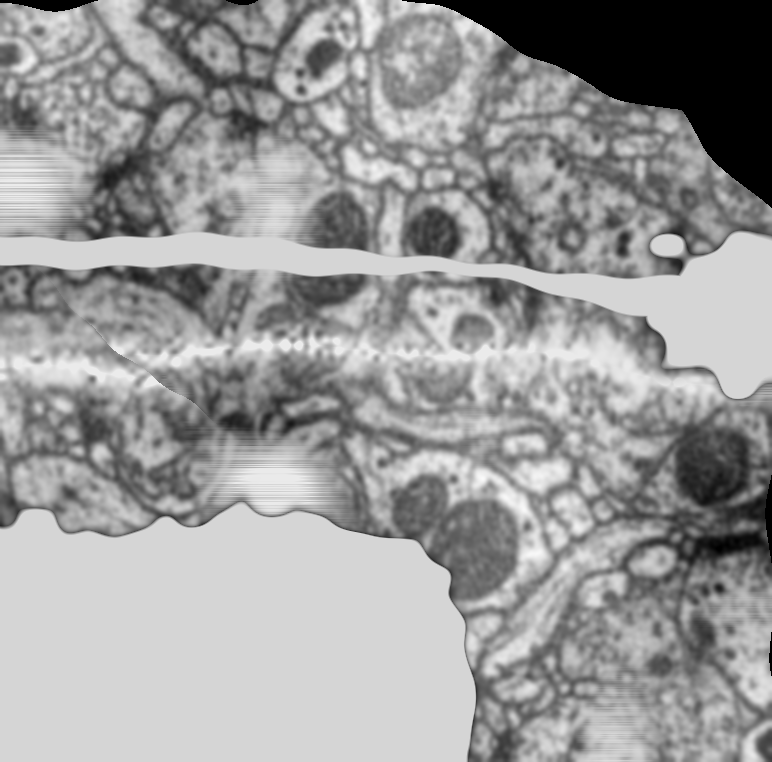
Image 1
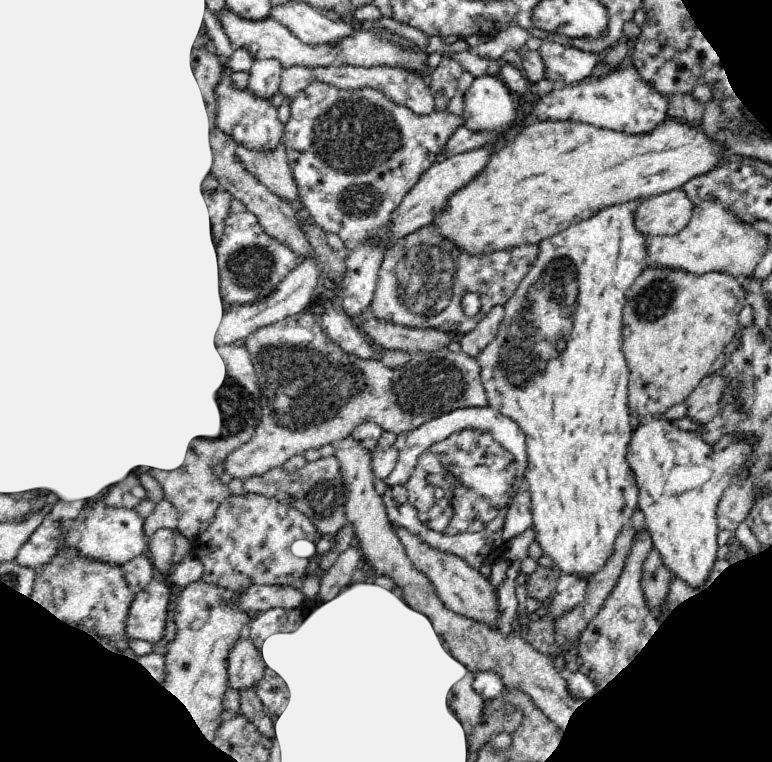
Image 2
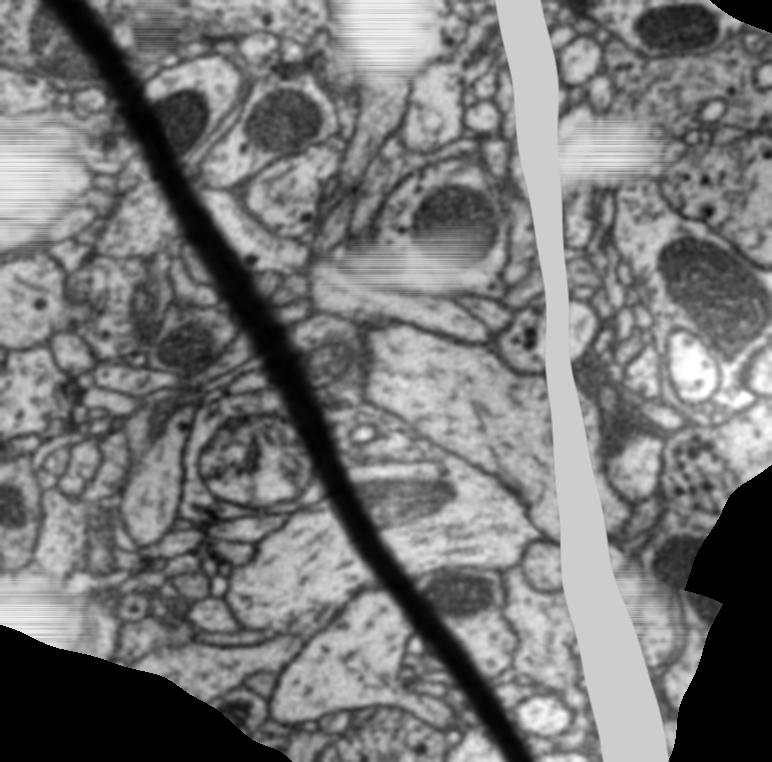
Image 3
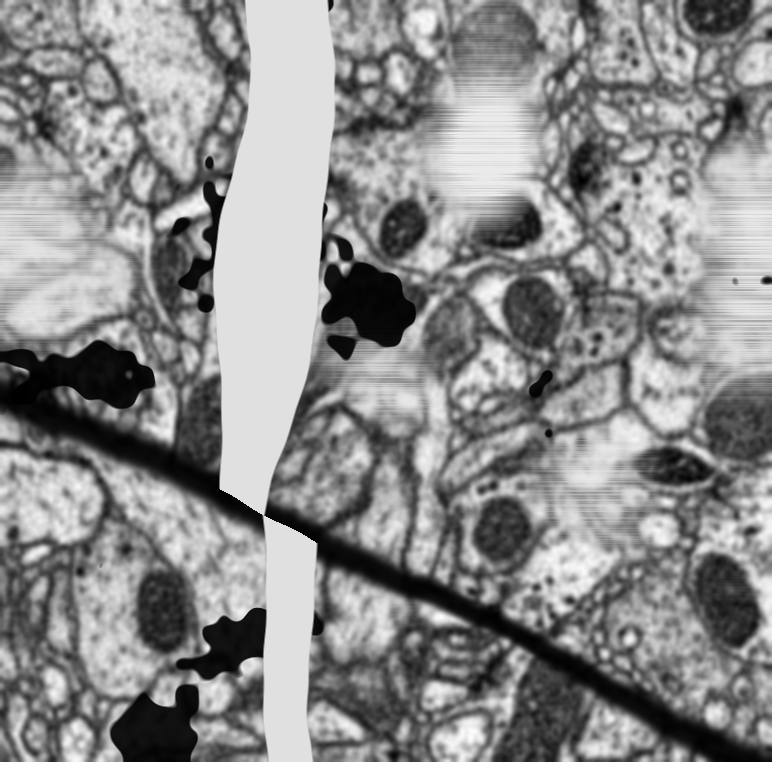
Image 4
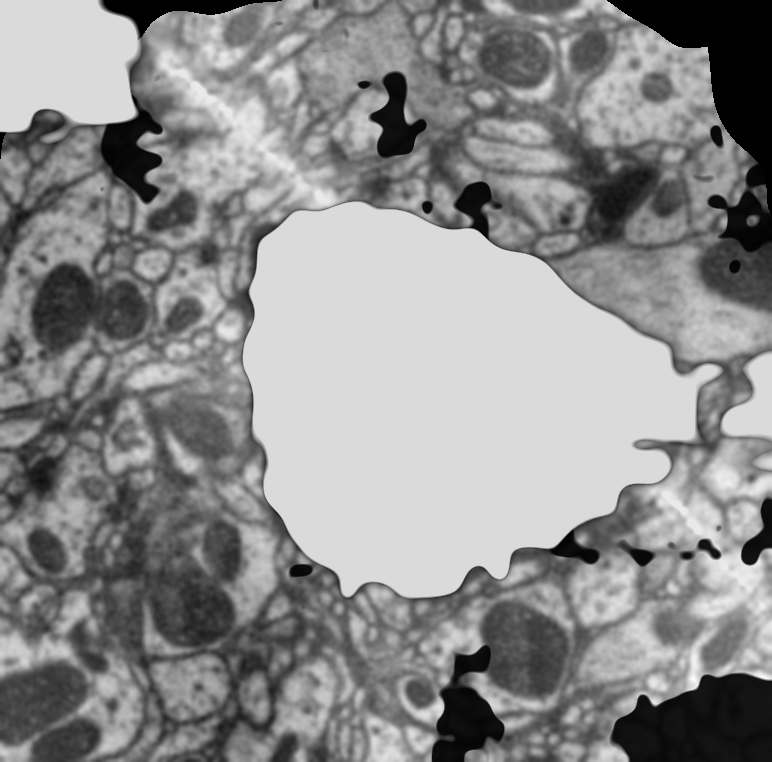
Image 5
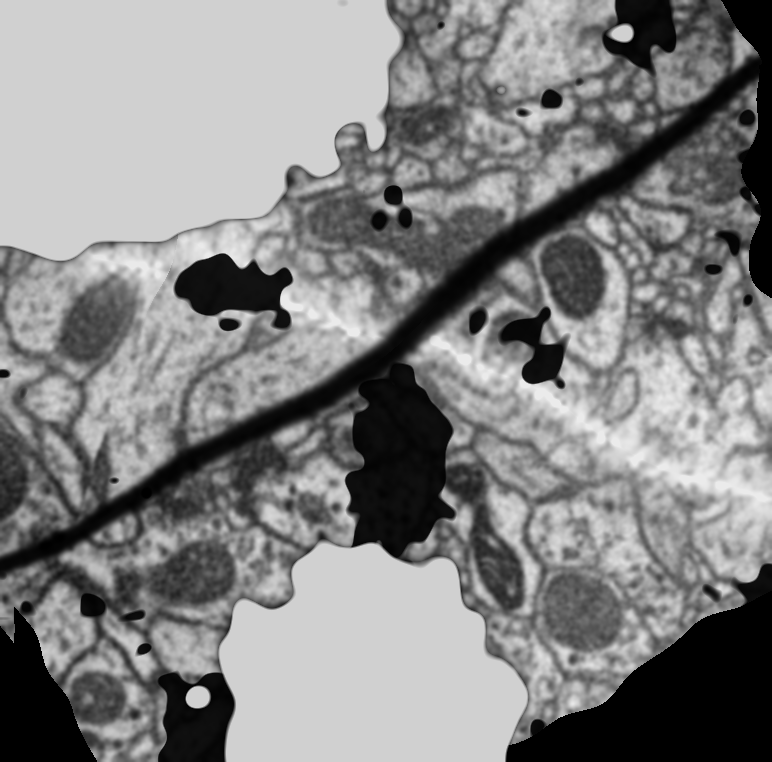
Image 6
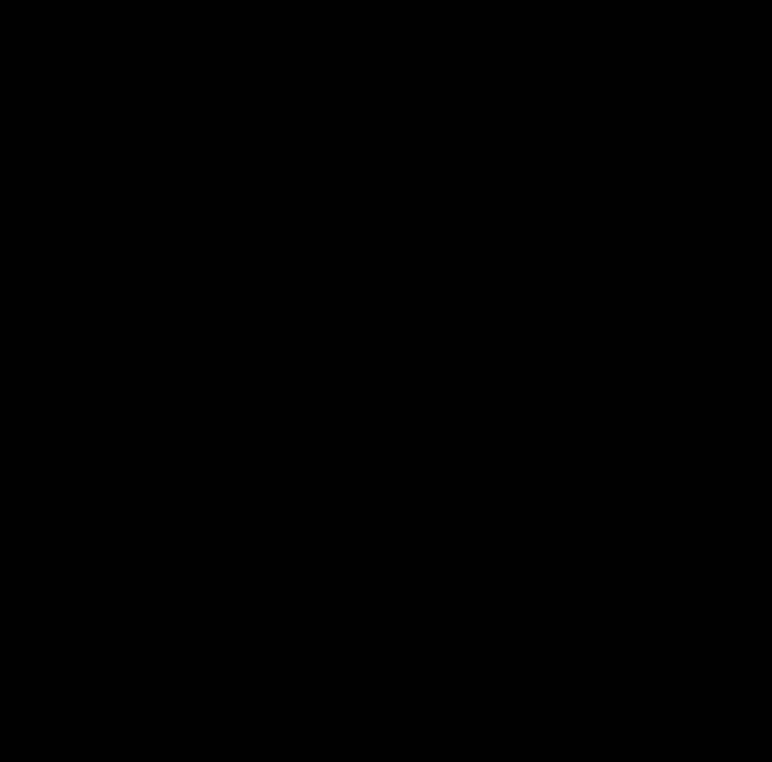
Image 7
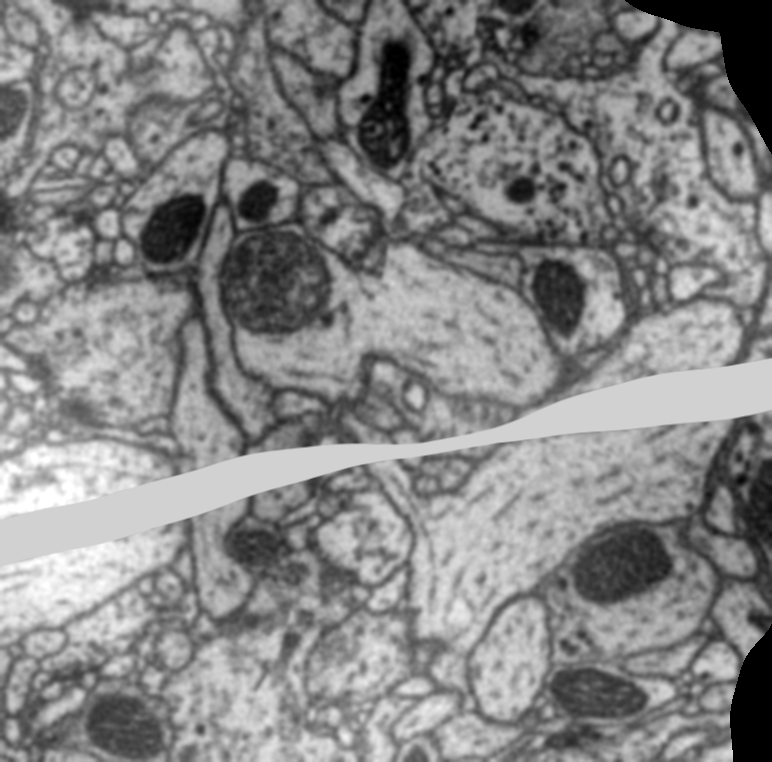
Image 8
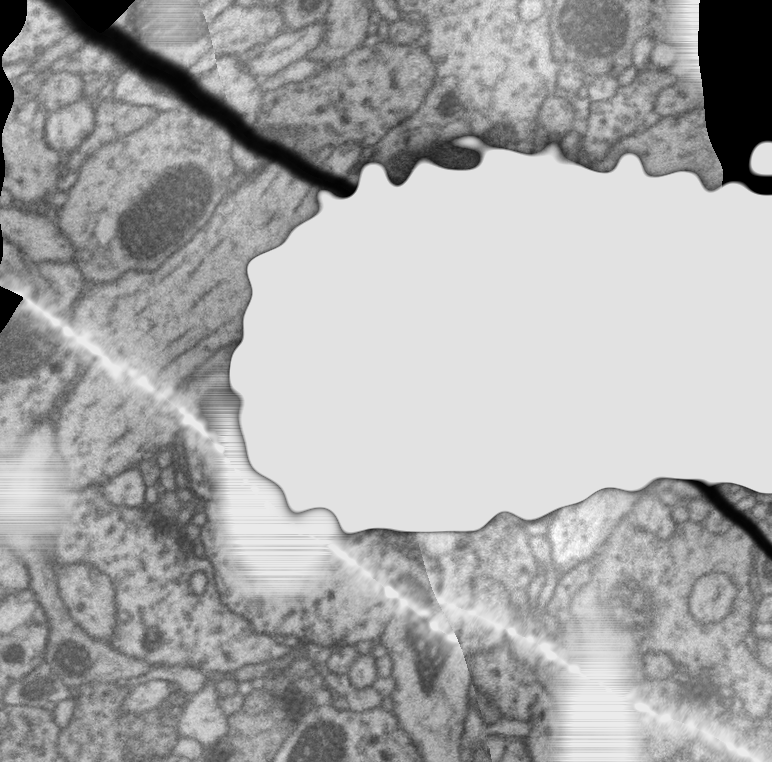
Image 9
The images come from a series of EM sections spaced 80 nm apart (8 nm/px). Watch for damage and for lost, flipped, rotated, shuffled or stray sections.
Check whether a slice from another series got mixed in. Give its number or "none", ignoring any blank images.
5

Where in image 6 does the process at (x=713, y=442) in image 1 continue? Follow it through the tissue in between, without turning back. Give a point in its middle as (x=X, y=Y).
(x=591, y=625)

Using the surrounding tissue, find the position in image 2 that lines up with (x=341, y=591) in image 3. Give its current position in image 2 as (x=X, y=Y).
(x=612, y=465)

